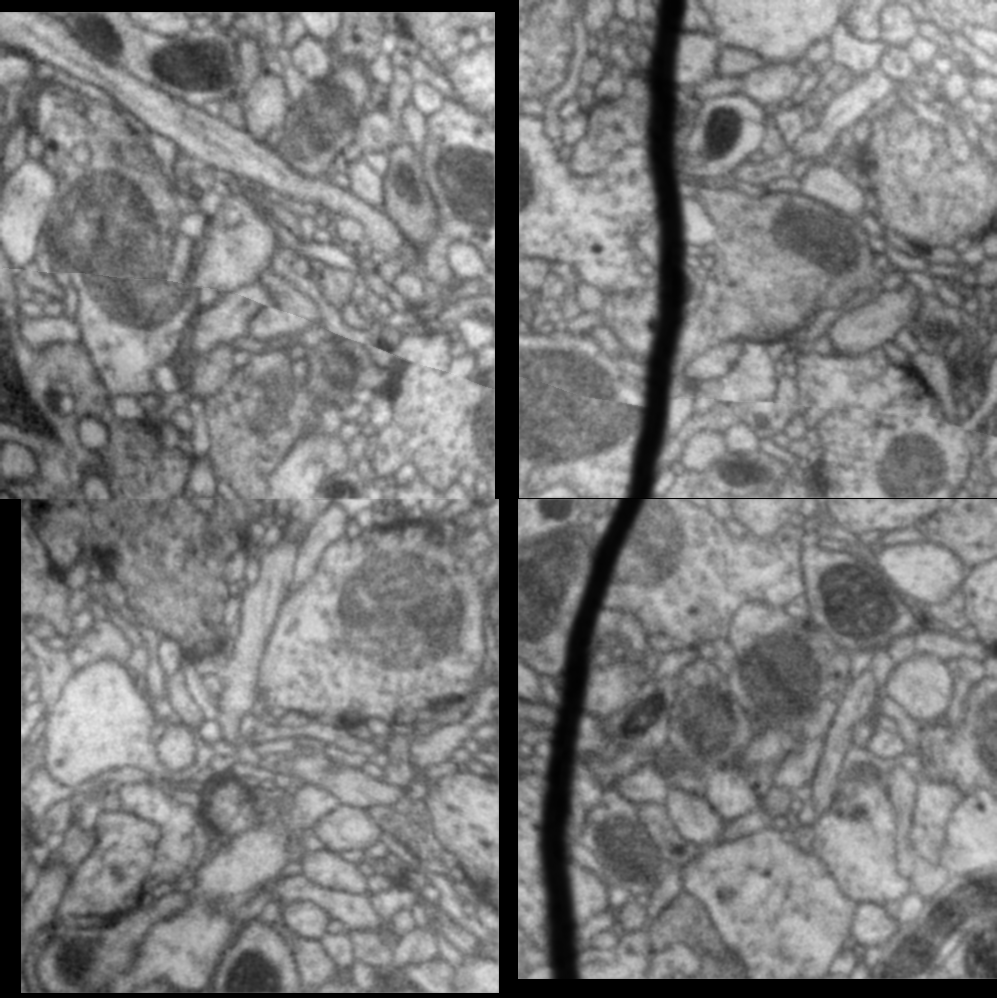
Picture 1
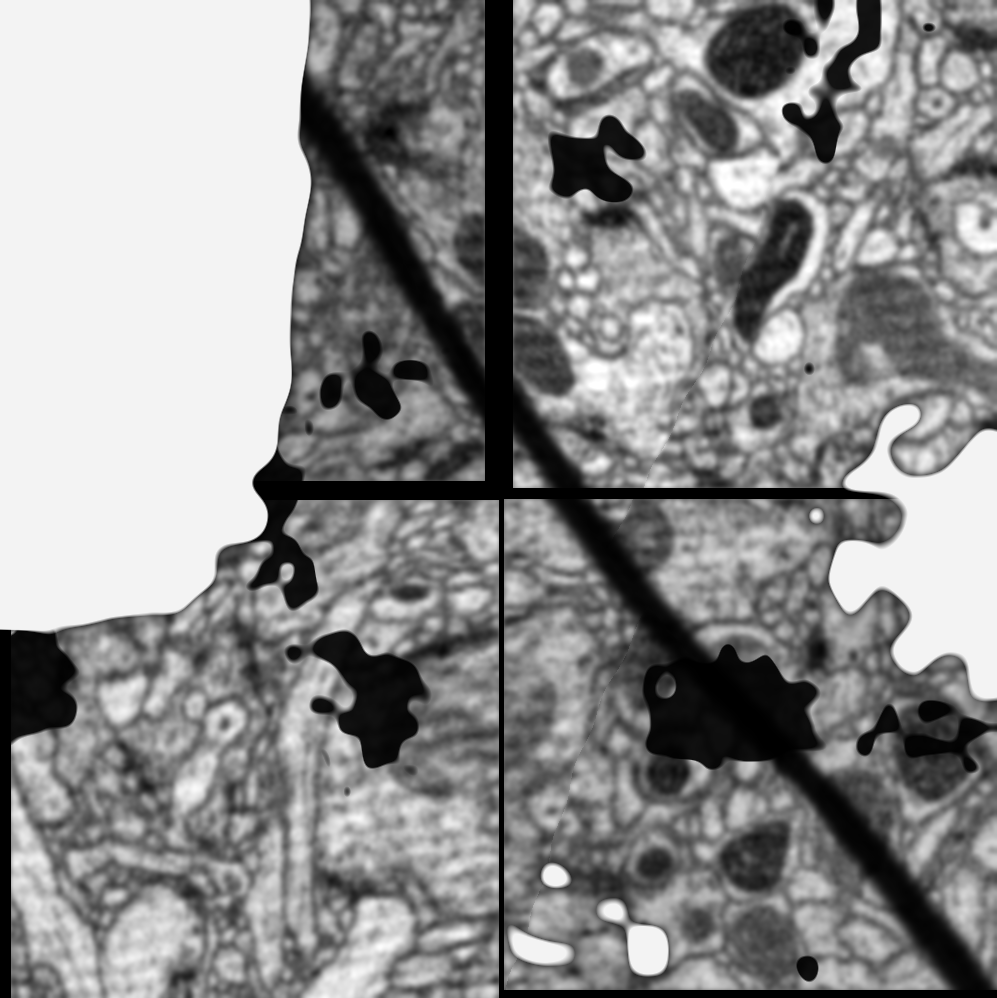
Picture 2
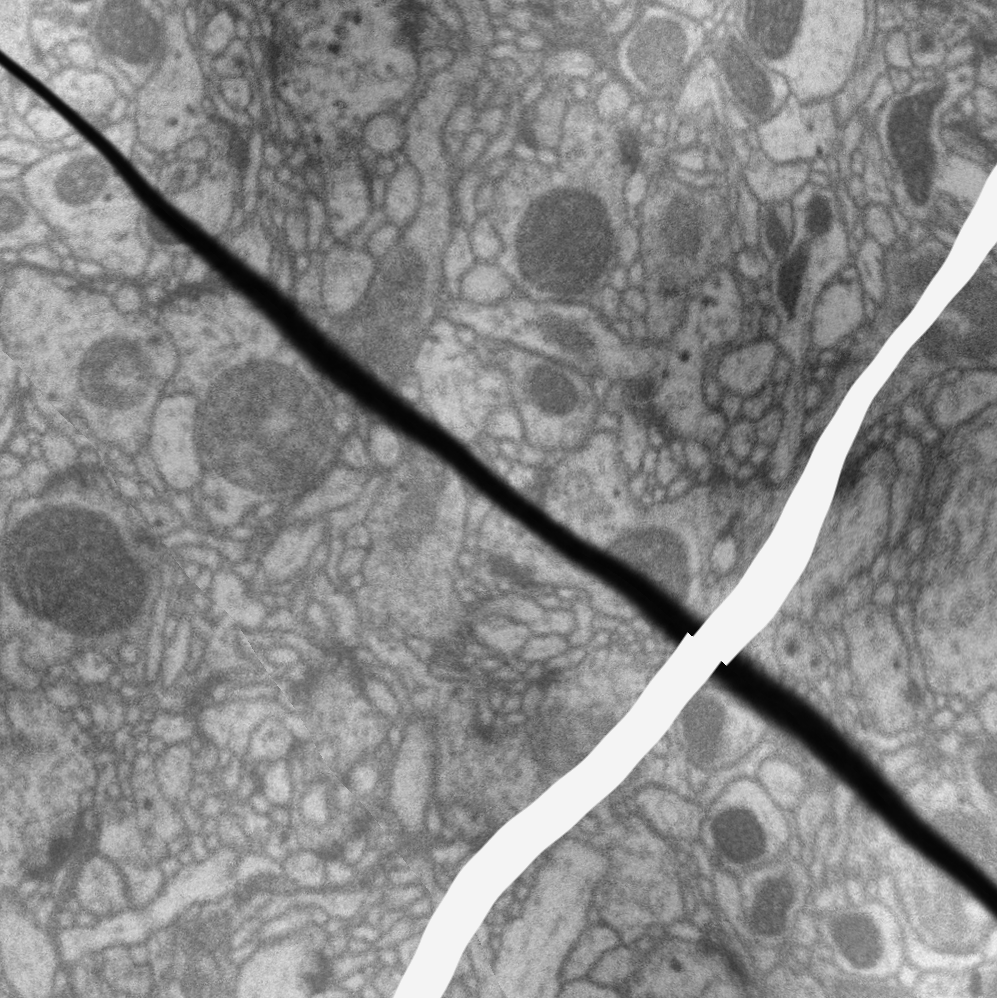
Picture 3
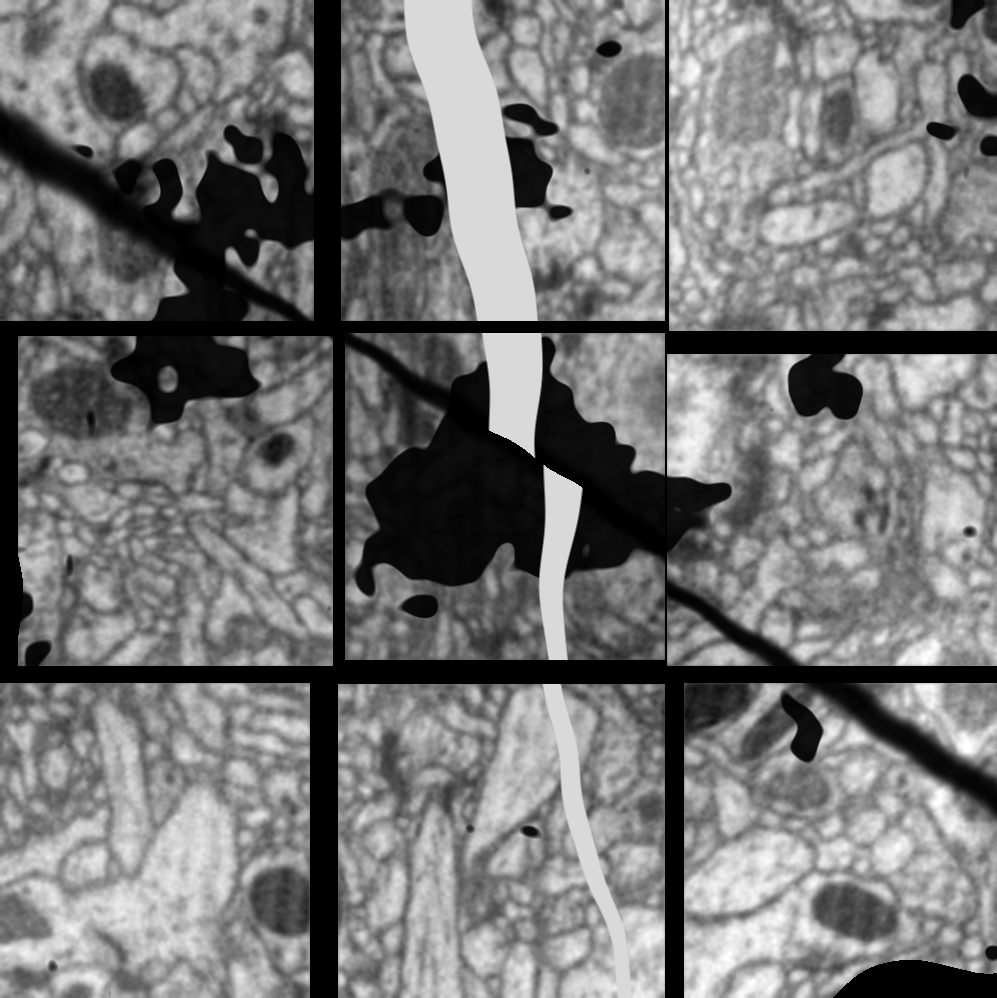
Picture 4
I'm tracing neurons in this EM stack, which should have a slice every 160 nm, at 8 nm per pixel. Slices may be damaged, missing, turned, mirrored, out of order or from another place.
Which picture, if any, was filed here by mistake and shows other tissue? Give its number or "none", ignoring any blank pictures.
none

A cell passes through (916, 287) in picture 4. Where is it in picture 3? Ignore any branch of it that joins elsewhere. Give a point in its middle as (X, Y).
(905, 489)

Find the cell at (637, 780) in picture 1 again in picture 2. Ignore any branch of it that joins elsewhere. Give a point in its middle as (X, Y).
(804, 885)

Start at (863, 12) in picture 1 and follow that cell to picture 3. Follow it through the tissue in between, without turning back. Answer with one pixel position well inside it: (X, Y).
(896, 45)

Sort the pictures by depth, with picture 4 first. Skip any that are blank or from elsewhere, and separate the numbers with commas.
4, 3, 2, 1

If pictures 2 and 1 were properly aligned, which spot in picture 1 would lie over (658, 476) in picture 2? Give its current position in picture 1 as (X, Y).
(600, 329)

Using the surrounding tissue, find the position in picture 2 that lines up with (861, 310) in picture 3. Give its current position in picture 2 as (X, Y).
(811, 340)

